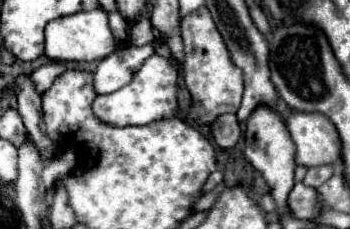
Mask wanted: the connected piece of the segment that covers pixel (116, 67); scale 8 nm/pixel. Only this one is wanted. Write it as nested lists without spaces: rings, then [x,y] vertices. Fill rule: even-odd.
[[[154,45],[116,49],[112,55],[104,57],[94,71],[96,93],[114,93],[132,81],[132,75],[142,67],[142,63],[154,53]]]

